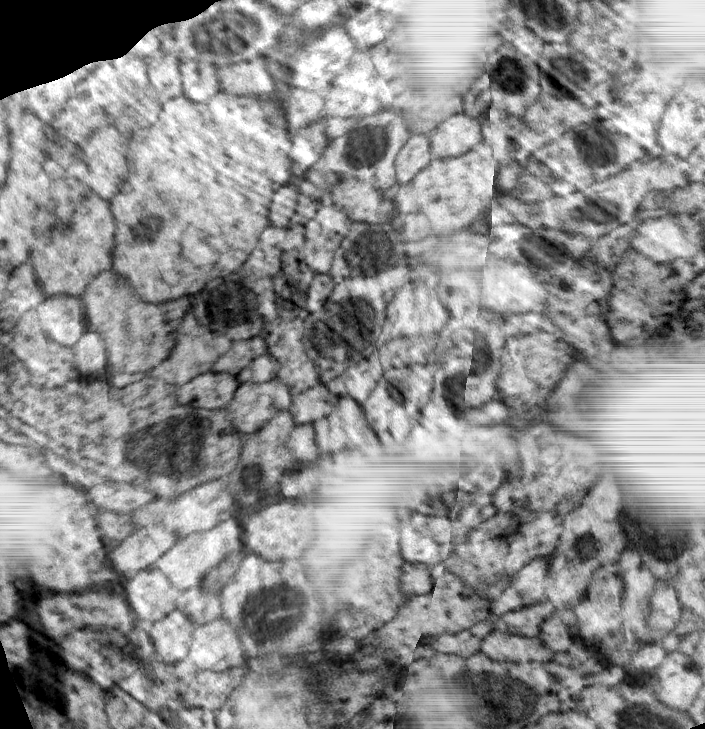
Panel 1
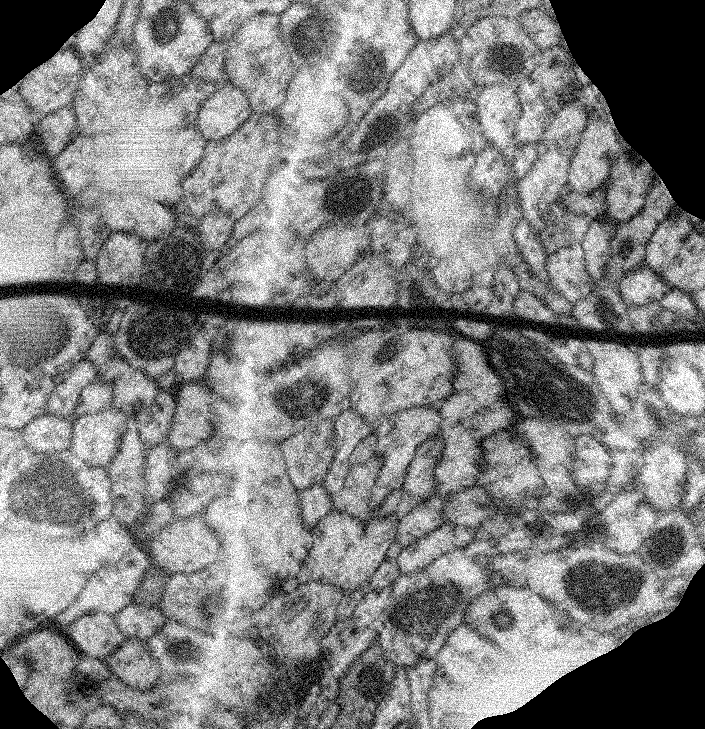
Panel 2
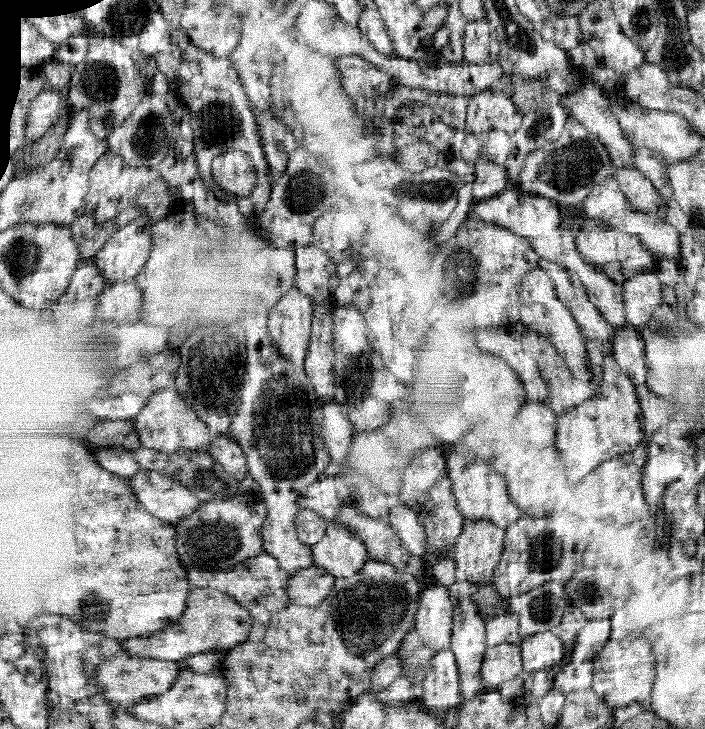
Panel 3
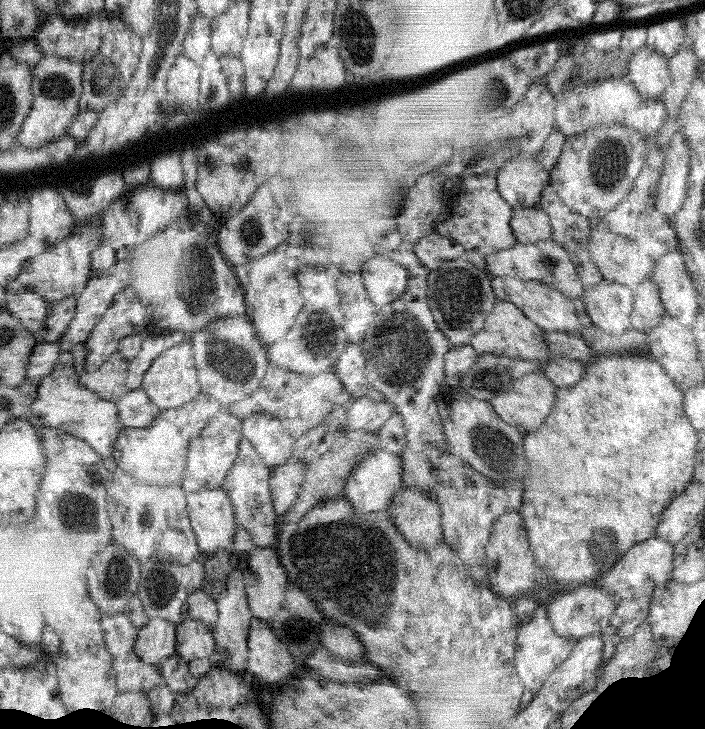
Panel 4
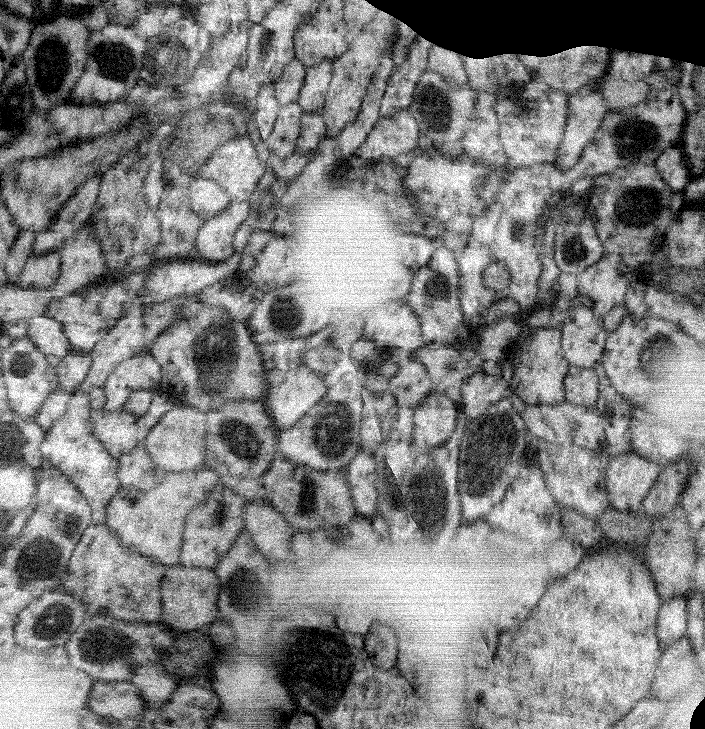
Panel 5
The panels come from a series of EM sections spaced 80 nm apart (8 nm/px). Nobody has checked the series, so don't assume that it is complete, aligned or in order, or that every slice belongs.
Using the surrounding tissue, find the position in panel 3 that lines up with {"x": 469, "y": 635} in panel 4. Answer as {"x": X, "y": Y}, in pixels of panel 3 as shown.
{"x": 278, "y": 666}

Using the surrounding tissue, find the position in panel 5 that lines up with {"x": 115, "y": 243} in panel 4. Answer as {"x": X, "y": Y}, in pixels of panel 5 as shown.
{"x": 140, "y": 297}

